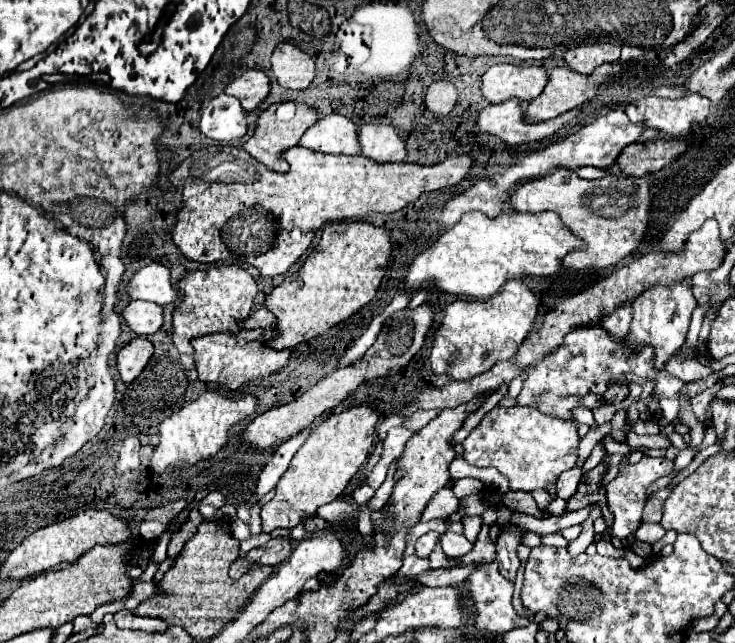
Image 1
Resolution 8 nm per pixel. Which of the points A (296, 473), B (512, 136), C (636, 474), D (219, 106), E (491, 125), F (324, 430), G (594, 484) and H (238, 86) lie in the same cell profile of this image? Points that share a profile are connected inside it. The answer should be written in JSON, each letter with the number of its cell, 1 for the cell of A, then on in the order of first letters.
{"A":1,"B":2,"C":3,"D":4,"E":2,"F":1,"G":5,"H":6}

